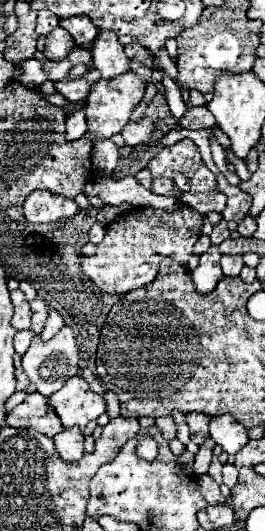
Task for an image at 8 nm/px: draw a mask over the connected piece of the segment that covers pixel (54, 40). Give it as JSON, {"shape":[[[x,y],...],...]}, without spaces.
{"shape":[[[55,27],[47,35],[47,45],[45,45],[43,53],[49,61],[61,61],[61,59],[65,59],[65,55],[69,55],[69,51],[73,47],[75,47],[75,41],[69,35],[69,31],[65,31],[63,27]]]}

